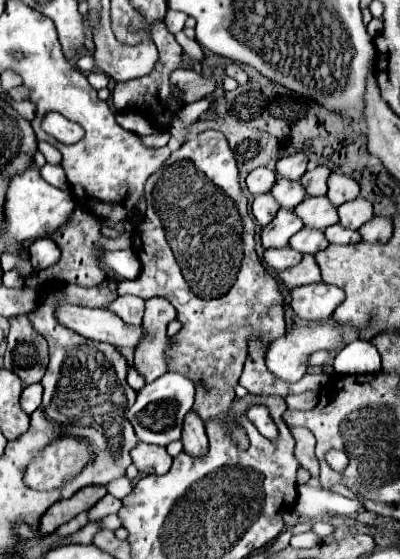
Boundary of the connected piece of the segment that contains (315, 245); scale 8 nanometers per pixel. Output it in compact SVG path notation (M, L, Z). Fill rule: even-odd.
M304 226L300 232L296 232L290 238L290 246L296 248L298 252L302 252L302 254L316 254L316 252L324 250L328 244L330 242L326 240L326 236L324 236L322 230L308 228L308 226Z

